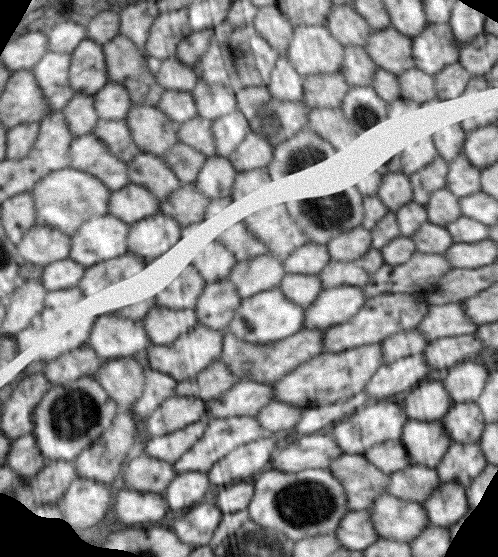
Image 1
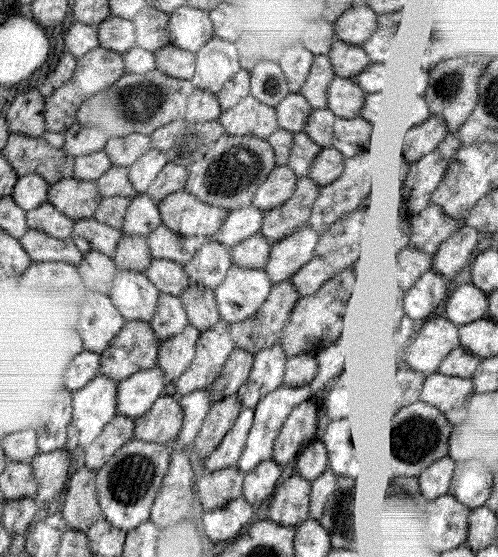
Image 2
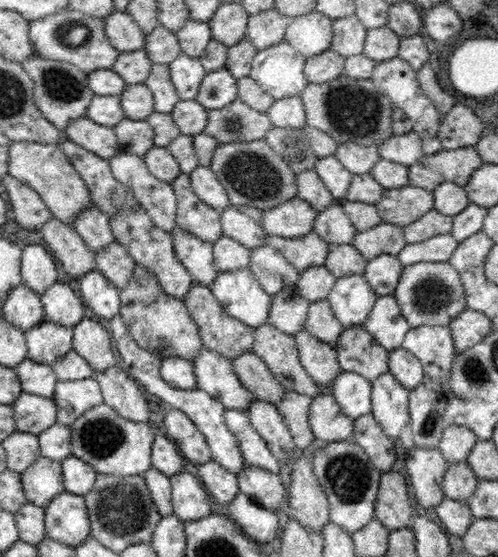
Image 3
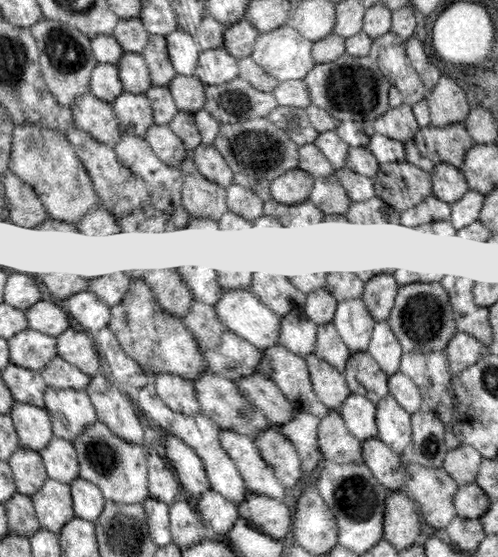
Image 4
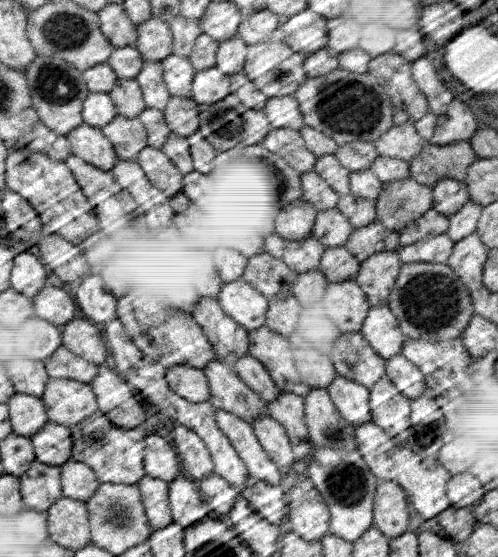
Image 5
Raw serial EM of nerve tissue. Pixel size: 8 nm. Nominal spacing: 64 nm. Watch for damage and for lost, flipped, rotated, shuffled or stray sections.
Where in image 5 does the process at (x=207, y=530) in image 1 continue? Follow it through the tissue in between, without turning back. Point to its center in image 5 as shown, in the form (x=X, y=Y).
(x=188, y=507)

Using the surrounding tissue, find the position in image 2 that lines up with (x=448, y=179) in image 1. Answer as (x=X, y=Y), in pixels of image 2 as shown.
(x=333, y=69)

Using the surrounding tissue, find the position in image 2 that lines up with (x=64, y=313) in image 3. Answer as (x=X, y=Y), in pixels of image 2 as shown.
(x=466, y=312)

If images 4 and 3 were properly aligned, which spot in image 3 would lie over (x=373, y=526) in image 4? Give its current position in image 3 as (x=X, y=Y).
(x=364, y=508)

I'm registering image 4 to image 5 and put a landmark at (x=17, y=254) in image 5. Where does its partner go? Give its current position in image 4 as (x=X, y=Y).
(x=12, y=276)

